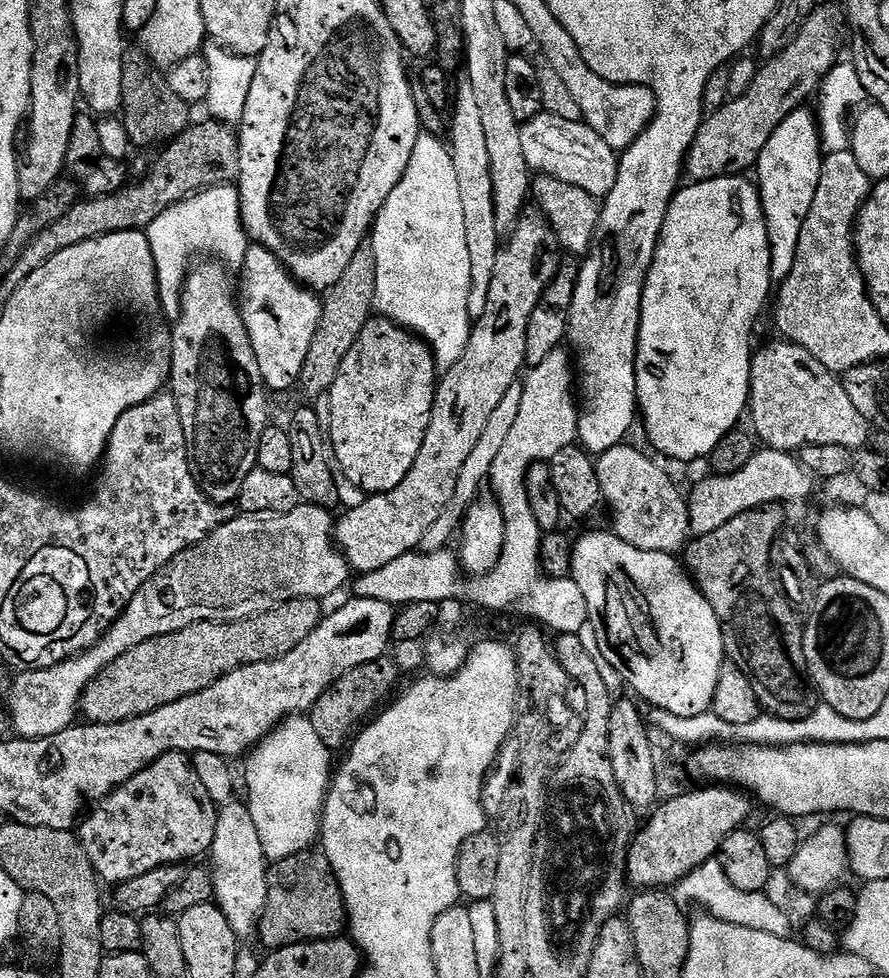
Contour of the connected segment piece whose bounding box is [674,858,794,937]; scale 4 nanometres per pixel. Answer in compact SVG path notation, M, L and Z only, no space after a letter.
M716 858L707 860L702 866L698 866L698 870L686 874L686 878L679 880L674 885L674 895L681 906L701 904L704 907L701 909L707 915L718 918L722 922L730 922L734 926L746 926L746 930L762 930L766 934L787 937L791 937L794 932L794 927L786 914L770 902L765 891L734 890L730 878L726 878L720 861Z

